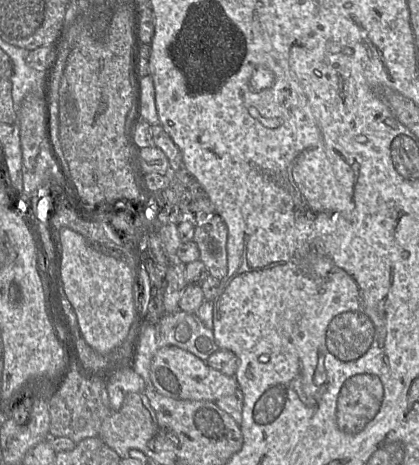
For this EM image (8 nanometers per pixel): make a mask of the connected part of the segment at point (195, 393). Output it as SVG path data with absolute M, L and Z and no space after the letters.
M165 346L155 353L150 365L150 379L159 393L178 400L215 402L238 390L238 383L234 376L225 375L209 367L205 361L177 346Z

